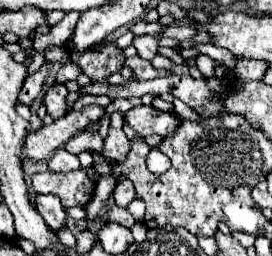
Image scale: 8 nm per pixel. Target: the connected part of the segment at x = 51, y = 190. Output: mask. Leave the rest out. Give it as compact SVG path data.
M86 168L66 174L56 172L34 174L32 186L38 194L58 194L64 208L84 206L94 192L94 180L88 176Z

